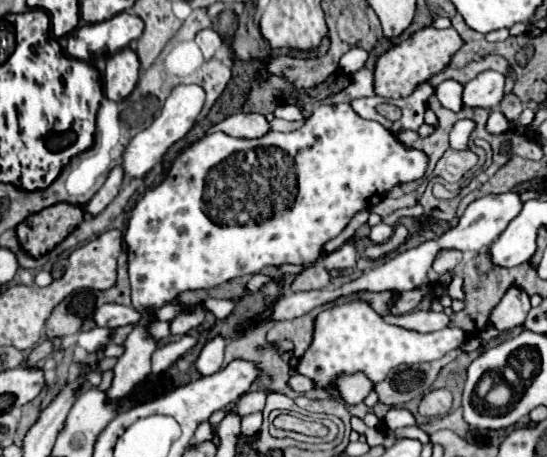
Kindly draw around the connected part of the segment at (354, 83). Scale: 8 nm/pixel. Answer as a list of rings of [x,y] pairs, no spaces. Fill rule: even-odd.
[[[368,67],[350,73],[350,85],[330,97],[330,103],[352,103],[358,97],[374,95],[374,73]]]

